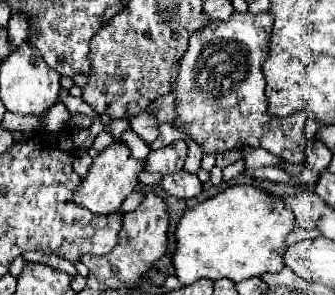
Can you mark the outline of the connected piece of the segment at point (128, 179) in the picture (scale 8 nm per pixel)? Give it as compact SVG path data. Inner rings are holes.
M114 141L110 147L100 151L98 157L92 161L88 175L82 179L82 185L78 185L74 203L78 207L88 209L94 215L114 213L122 205L122 201L136 189L140 171L144 171L144 161L136 161L124 143Z

